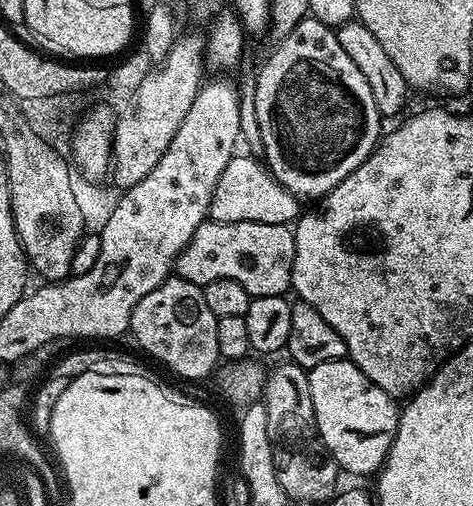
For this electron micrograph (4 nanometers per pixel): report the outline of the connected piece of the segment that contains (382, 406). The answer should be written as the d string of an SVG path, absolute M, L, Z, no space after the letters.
M349 358L320 362L320 366L309 369L308 375L312 410L316 410L314 426L317 439L322 439L321 447L336 458L343 473L377 473L386 462L398 429L399 401L380 390Z

